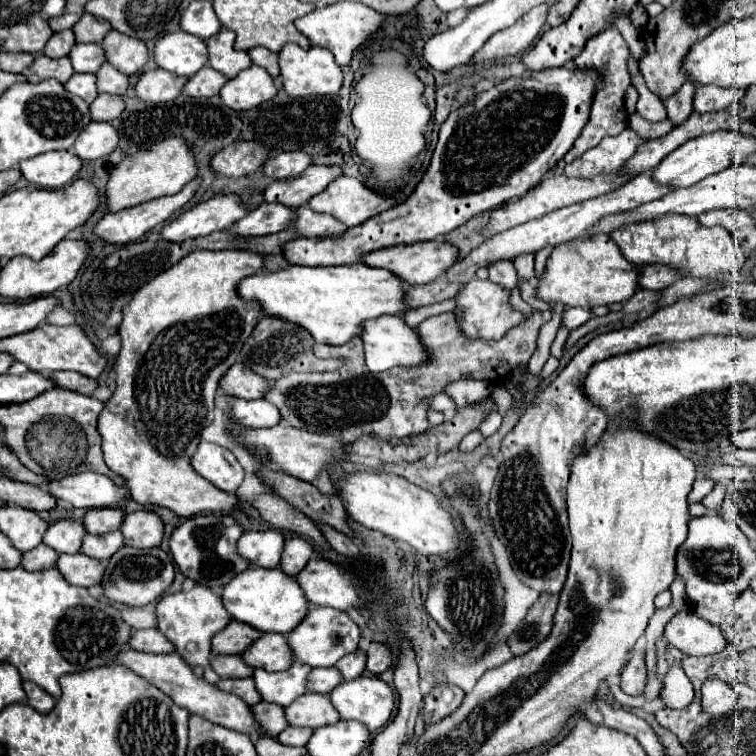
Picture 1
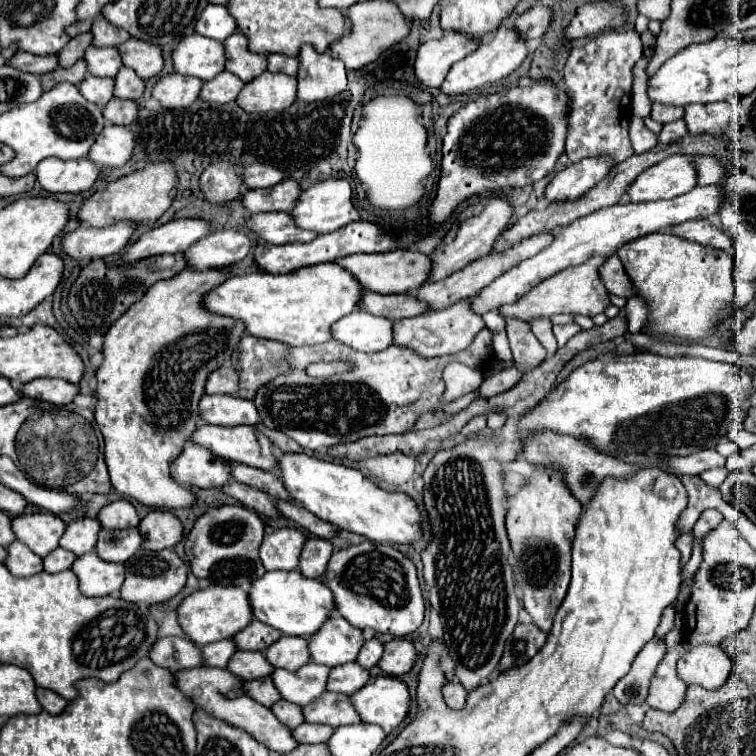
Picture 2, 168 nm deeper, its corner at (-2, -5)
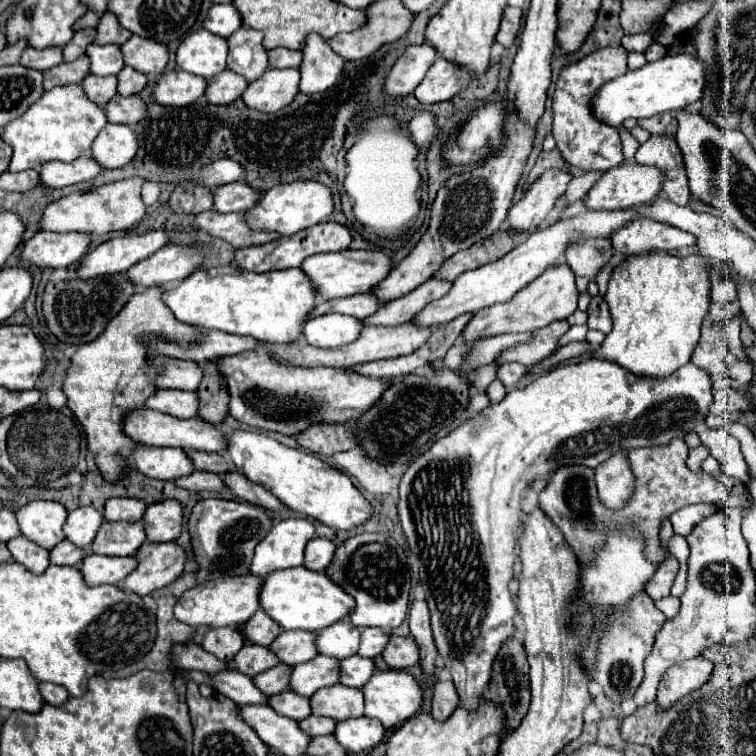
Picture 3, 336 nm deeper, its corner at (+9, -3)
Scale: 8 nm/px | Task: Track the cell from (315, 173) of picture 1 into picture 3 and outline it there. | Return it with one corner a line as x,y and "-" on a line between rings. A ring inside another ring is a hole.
232,182
216,188
214,208
218,212
246,212
260,200
260,190
244,182

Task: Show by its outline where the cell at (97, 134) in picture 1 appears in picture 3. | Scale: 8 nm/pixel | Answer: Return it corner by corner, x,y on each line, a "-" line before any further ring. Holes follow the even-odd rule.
106,124
92,144
92,158
102,168
122,168
136,154
136,134
124,124

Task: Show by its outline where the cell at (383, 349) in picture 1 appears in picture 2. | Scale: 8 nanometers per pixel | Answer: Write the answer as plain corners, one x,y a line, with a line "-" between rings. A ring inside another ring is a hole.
353,310
351,314
339,318
331,326
331,338
351,346
359,352
379,352
391,346
393,322
381,316
367,314
363,310

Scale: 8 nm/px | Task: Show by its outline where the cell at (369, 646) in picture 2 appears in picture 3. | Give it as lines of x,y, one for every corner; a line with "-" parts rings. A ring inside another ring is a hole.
366,628
360,634
360,650
358,654
364,658
374,658
384,650
384,644
388,642
388,634
380,628

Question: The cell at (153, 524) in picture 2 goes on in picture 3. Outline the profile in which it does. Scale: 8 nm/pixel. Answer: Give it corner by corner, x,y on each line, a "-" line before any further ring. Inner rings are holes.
176,500
152,504
144,512
144,530
148,542
172,542
182,532
182,506

